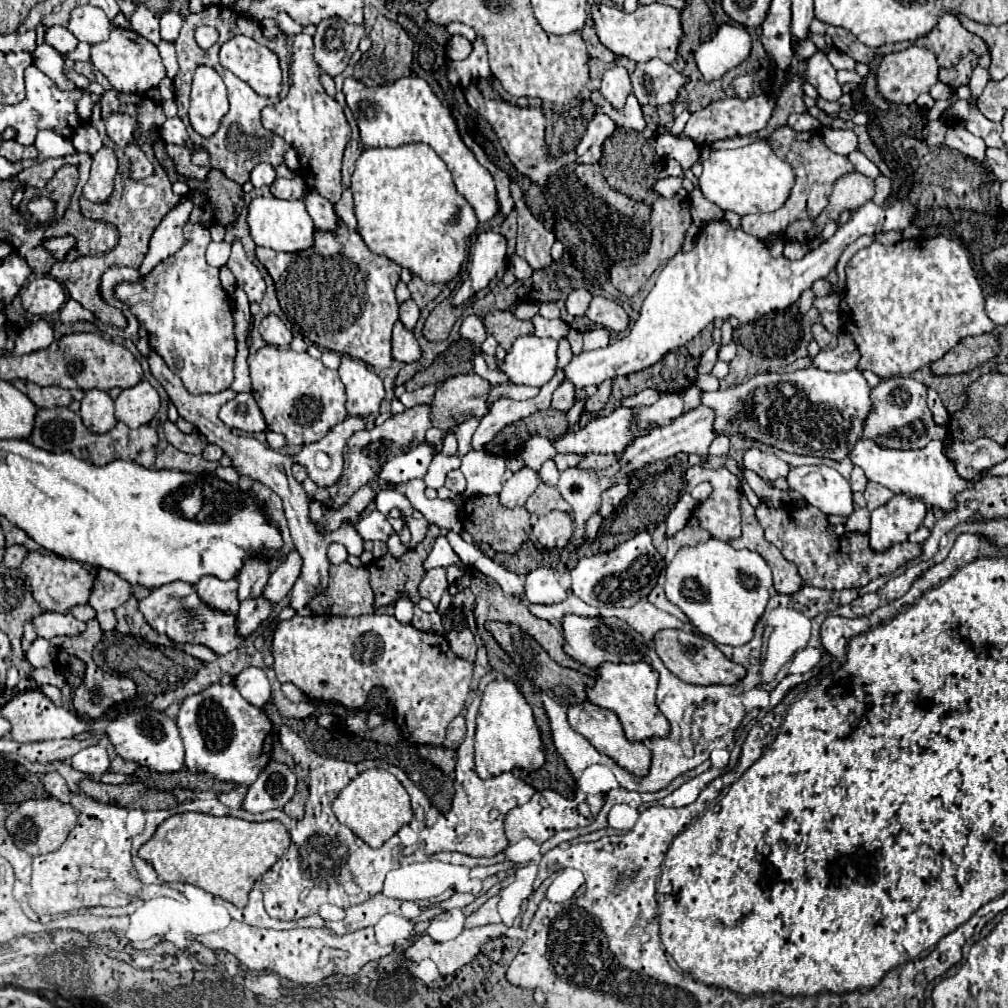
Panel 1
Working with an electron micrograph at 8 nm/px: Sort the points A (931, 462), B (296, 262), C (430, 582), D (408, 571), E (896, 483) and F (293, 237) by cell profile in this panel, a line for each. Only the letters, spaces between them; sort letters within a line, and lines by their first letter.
A E
B
C
D
F

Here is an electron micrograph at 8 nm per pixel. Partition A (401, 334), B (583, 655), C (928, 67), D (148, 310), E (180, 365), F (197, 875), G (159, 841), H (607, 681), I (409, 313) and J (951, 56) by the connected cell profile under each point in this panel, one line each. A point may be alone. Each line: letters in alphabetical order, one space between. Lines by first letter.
A
B
C
D E
F G
H
I
J

